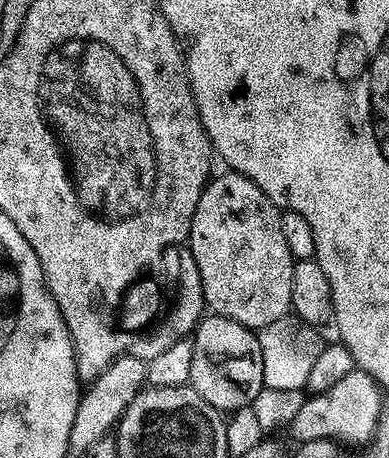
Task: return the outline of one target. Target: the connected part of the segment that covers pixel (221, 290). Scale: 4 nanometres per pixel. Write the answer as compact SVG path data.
M234 171L226 172L221 174L220 177L215 178L214 176L203 186L203 194L199 197L195 213L192 214L190 219L189 248L193 259L197 263L197 271L201 275L201 287L203 288L203 299L206 308L216 317L233 319L237 323L244 325L246 329L258 331L264 329L269 323L273 323L273 319L281 319L292 312L291 292L293 291L293 267L296 260L291 256L289 247L285 243L285 235L281 231L281 210L279 206L274 205L261 191L261 187L257 187L257 183L253 183L245 175Z

